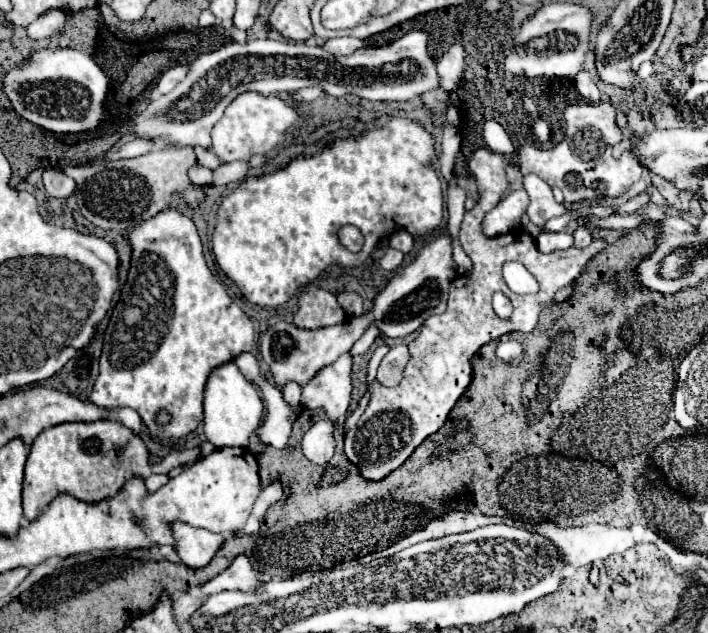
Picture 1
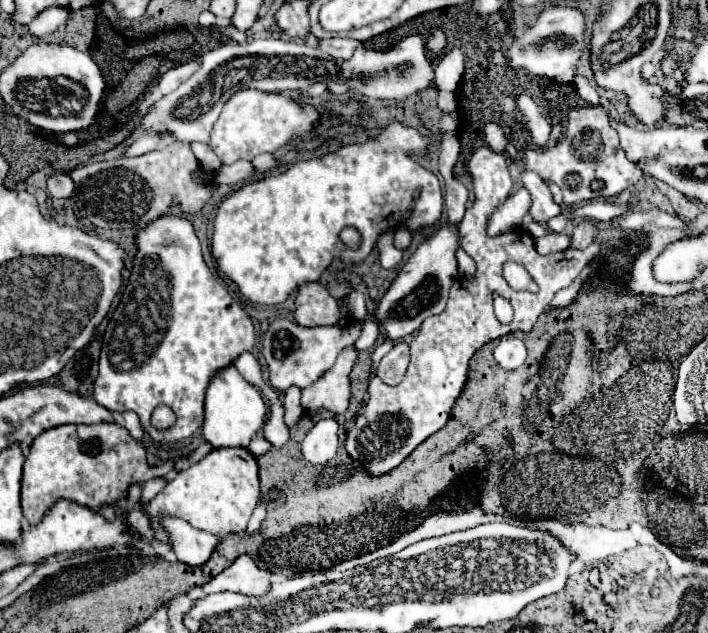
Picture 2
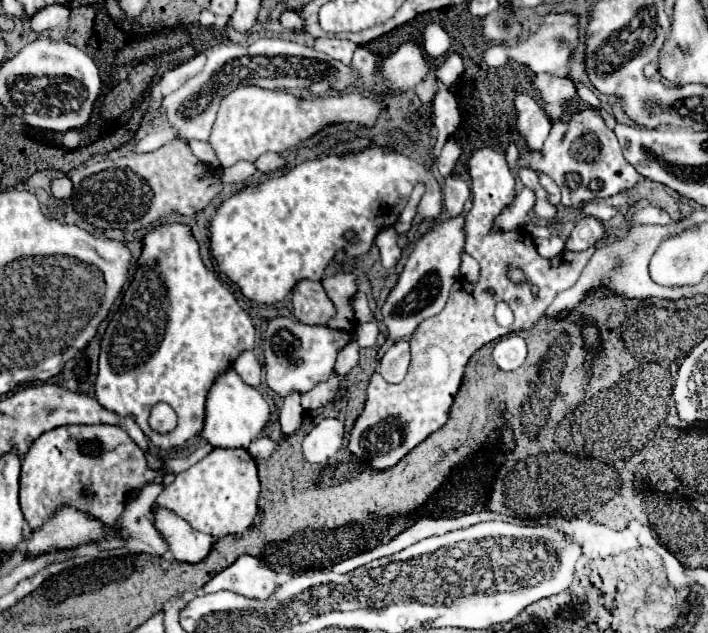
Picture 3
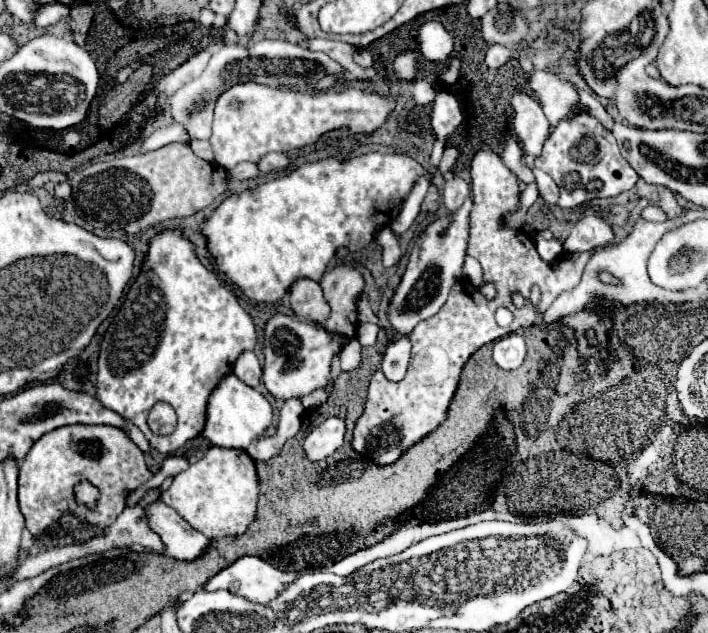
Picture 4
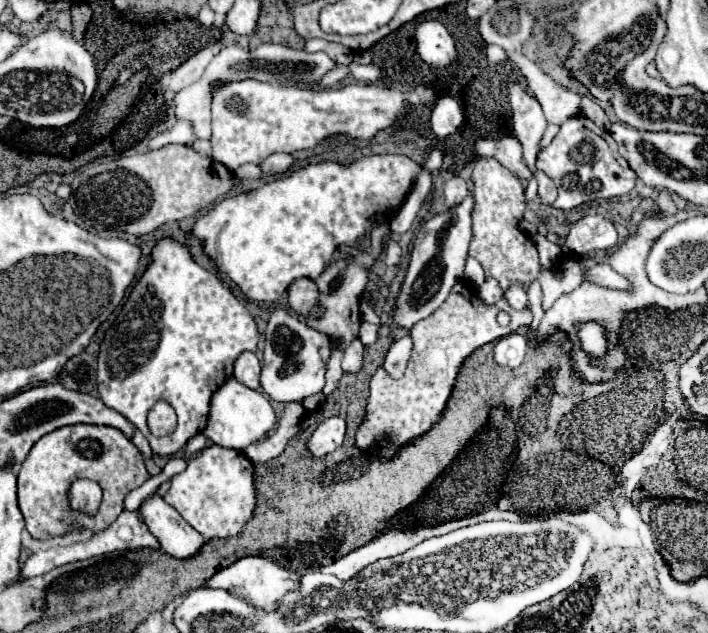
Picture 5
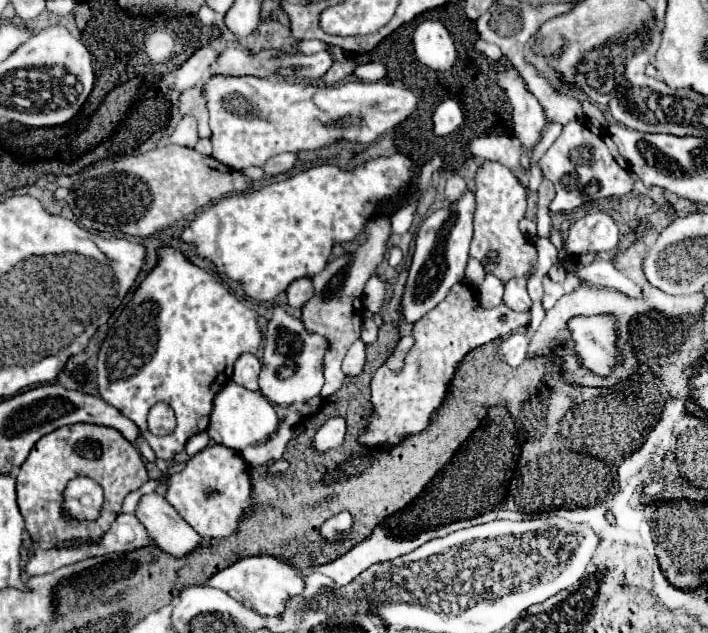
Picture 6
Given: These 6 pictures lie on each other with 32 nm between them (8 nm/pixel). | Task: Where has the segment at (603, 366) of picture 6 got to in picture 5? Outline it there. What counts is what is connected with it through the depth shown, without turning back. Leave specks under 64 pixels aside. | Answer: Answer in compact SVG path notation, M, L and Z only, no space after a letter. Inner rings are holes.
M578 322L576 324L576 336L580 342L580 348L584 350L584 354L590 358L590 362L598 362L606 356L608 352L608 338L606 338L606 328L596 322Z

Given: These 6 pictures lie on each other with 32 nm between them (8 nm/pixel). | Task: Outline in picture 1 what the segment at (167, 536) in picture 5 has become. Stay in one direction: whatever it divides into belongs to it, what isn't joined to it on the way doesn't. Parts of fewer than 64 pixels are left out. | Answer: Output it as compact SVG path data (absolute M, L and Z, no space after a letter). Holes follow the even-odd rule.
M172 522L170 528L174 534L174 550L180 560L190 568L204 568L204 564L212 560L212 556L224 542L220 534L212 534L202 528L192 528L184 522Z

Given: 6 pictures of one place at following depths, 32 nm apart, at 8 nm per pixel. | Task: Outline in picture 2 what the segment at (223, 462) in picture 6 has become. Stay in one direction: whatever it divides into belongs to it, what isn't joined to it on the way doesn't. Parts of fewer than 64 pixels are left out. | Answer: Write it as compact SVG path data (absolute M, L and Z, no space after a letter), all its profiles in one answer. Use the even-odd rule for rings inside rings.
M214 448L206 458L188 470L178 472L178 476L164 486L164 490L150 502L148 516L156 538L162 542L168 542L168 536L164 536L164 530L156 524L156 520L160 520L164 512L188 520L198 530L206 530L222 538L226 534L240 534L246 530L258 500L260 482L256 458L244 448Z

